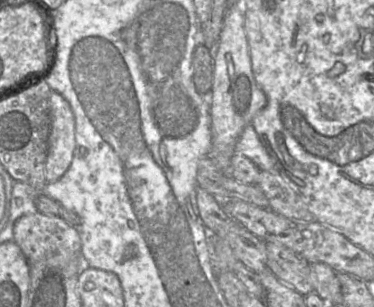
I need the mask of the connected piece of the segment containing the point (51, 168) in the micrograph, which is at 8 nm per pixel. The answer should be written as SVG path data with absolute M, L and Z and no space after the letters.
M58 92L50 95L51 129L45 163L47 183L60 179L71 165L75 150L75 119L67 100Z

